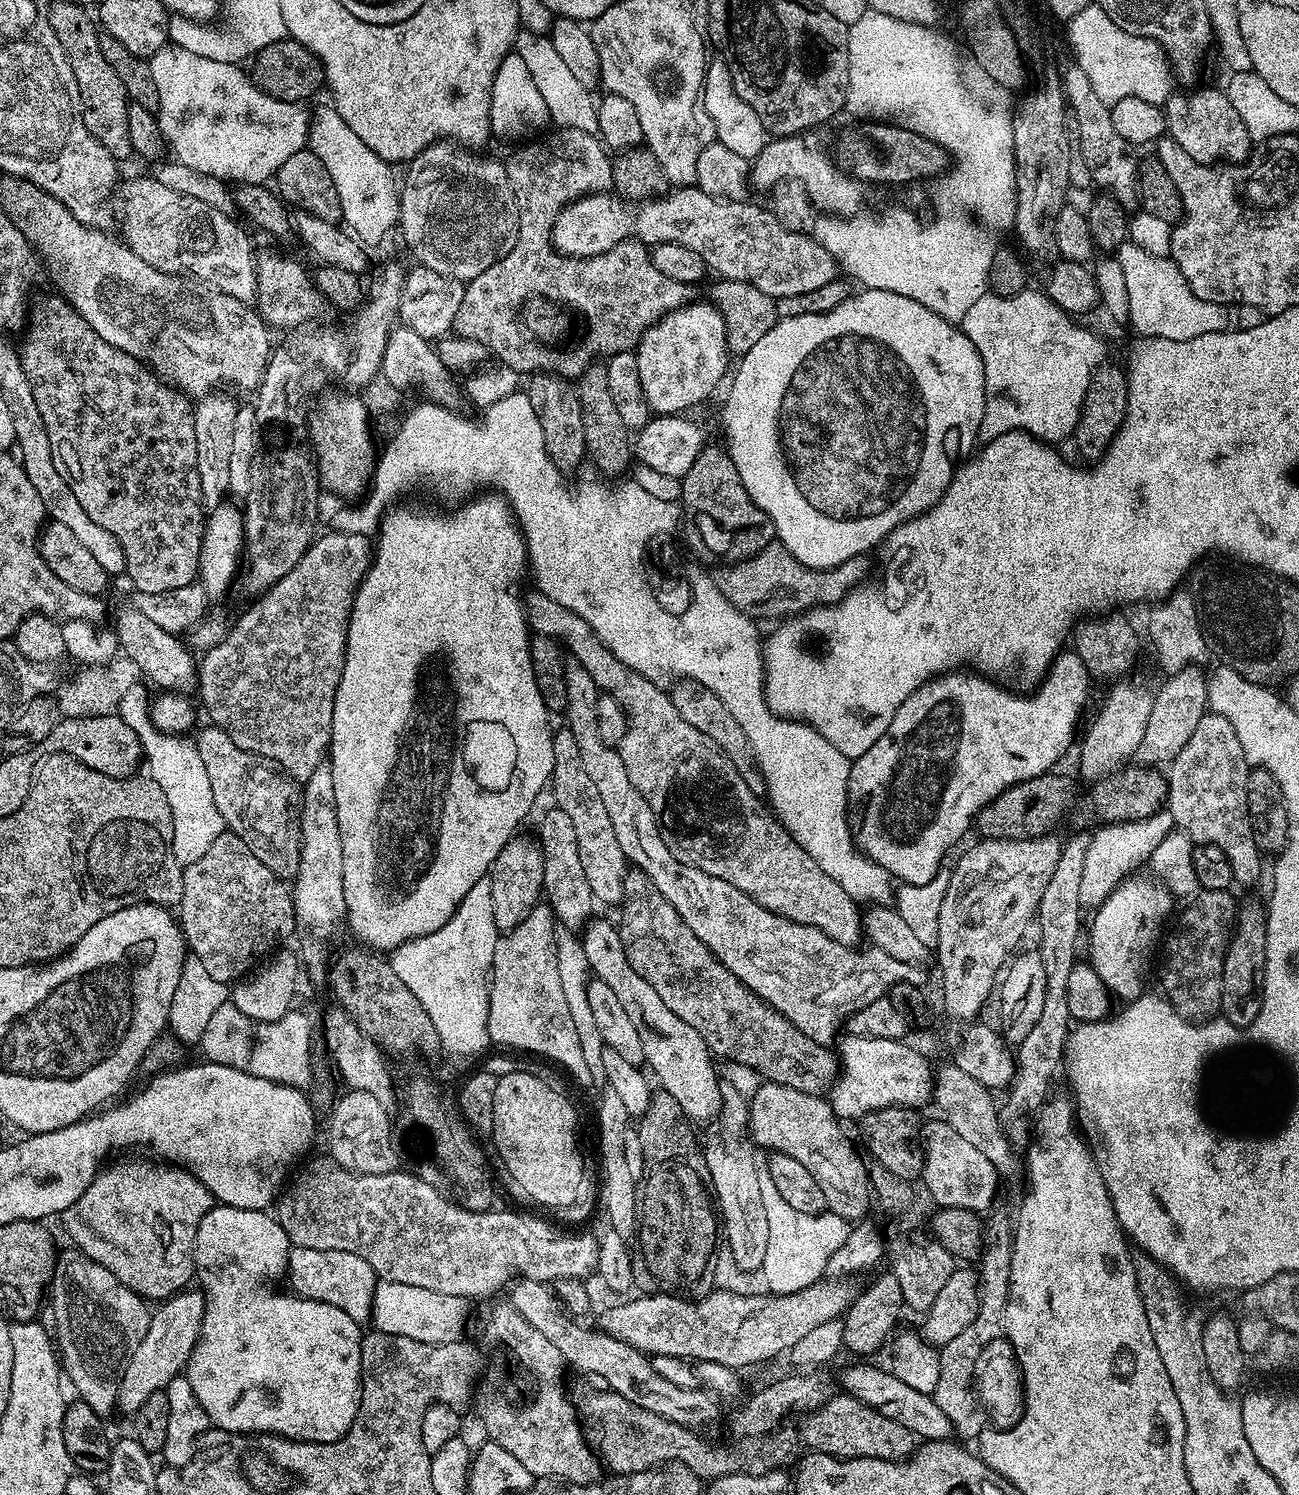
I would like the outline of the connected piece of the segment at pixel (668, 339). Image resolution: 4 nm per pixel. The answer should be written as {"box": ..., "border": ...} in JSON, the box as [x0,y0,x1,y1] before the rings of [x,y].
{"box":[635,302,728,414],"border":[[[711,302],[692,304],[689,308],[669,311],[659,322],[648,328],[635,349],[638,362],[638,378],[642,382],[642,392],[648,407],[656,414],[684,414],[687,408],[700,404],[720,384],[724,371],[728,368],[728,339],[724,315]]]}

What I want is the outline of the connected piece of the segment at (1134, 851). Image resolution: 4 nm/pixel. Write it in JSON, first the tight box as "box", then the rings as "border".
{"box":[1081,811,1174,906],"border":[[[1167,811],[1155,812],[1150,818],[1145,820],[1131,820],[1125,824],[1110,824],[1100,826],[1091,833],[1092,841],[1090,850],[1086,854],[1086,867],[1082,870],[1086,878],[1093,876],[1104,876],[1097,884],[1085,883],[1081,894],[1081,902],[1084,906],[1099,906],[1108,897],[1109,891],[1120,883],[1121,879],[1129,875],[1132,860],[1131,856],[1147,861],[1154,854],[1158,842],[1166,838],[1168,832],[1173,831],[1174,825],[1172,817]]]}

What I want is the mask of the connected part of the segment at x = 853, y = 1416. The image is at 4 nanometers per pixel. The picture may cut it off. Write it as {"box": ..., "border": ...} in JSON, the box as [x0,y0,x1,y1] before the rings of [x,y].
{"box":[798,1394,918,1460],"border":[[[833,1394],[828,1401],[818,1408],[811,1409],[804,1420],[804,1425],[799,1425],[798,1435],[805,1449],[813,1452],[825,1452],[831,1456],[841,1458],[878,1458],[879,1460],[906,1460],[918,1447],[918,1438],[906,1426],[898,1426],[891,1418],[886,1418],[880,1409],[871,1408],[863,1404],[858,1398],[847,1394]]]}

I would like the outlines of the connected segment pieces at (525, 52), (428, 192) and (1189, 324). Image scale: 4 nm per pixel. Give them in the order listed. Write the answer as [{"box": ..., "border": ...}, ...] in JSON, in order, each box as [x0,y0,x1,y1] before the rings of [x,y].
[{"box":[514,30,598,132],"border":[[[522,30],[516,35],[514,52],[521,55],[523,61],[526,62],[527,69],[530,70],[531,77],[534,78],[534,83],[538,86],[543,101],[546,102],[553,125],[583,132],[596,132],[598,126],[597,101],[592,100],[593,93],[589,88],[582,86],[582,82],[578,82],[578,78],[574,78],[574,73],[562,63],[562,57],[554,50],[551,35]]]},{"box":[398,142,520,282],"border":[[[437,142],[431,144],[426,150],[419,152],[413,160],[407,161],[406,168],[409,168],[409,172],[405,174],[404,180],[402,176],[402,183],[398,188],[400,194],[398,232],[404,235],[404,244],[412,251],[412,256],[416,259],[415,263],[419,267],[429,268],[434,274],[442,274],[447,280],[467,282],[478,278],[478,274],[490,270],[490,266],[494,266],[494,262],[498,262],[506,254],[510,254],[510,250],[514,250],[514,246],[518,242],[520,211],[516,205],[514,190],[510,186],[508,169],[501,161],[499,164],[496,160],[483,160],[480,154],[473,154],[471,151],[465,150],[463,147],[457,146],[452,142]]]},{"box":[1114,242,1230,340],"border":[[[1126,242],[1116,249],[1114,259],[1117,260],[1119,271],[1124,273],[1130,286],[1144,284],[1140,292],[1129,291],[1128,315],[1131,323],[1144,328],[1145,337],[1161,336],[1171,340],[1189,340],[1202,334],[1223,332],[1229,327],[1230,312],[1223,304],[1206,302],[1206,298],[1198,298],[1194,290],[1190,290],[1190,282],[1182,278],[1182,270],[1178,270],[1171,258],[1150,254],[1142,250],[1142,246]]]}]

